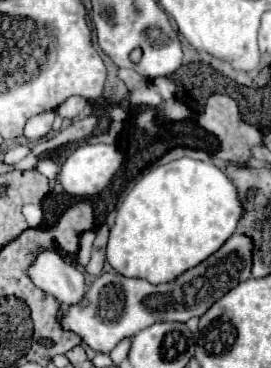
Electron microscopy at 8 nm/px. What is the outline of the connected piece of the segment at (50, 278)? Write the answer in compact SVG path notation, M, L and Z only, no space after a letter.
M40 249L34 255L28 277L36 287L66 305L78 303L86 289L84 275L74 265L66 263L54 249Z

